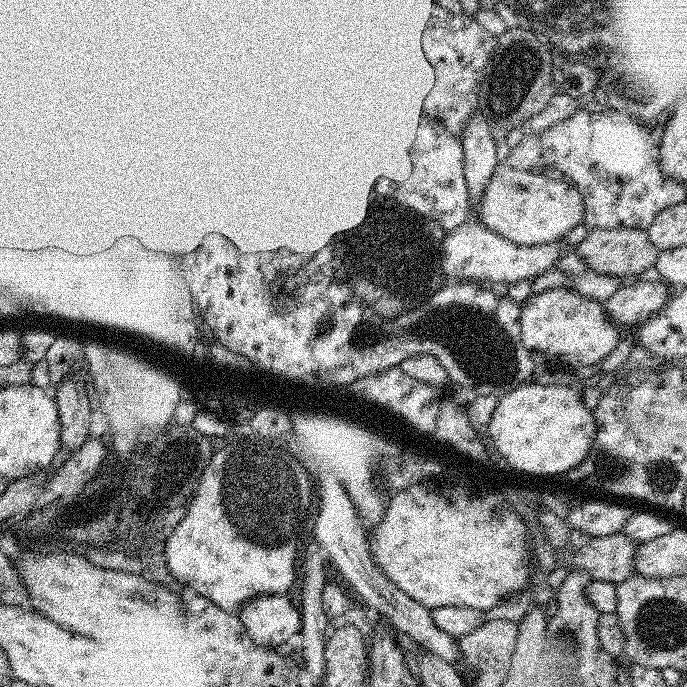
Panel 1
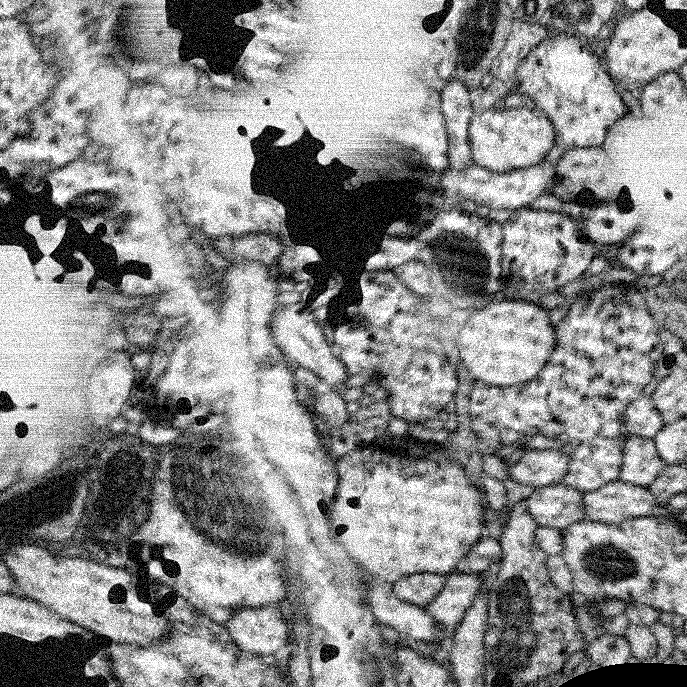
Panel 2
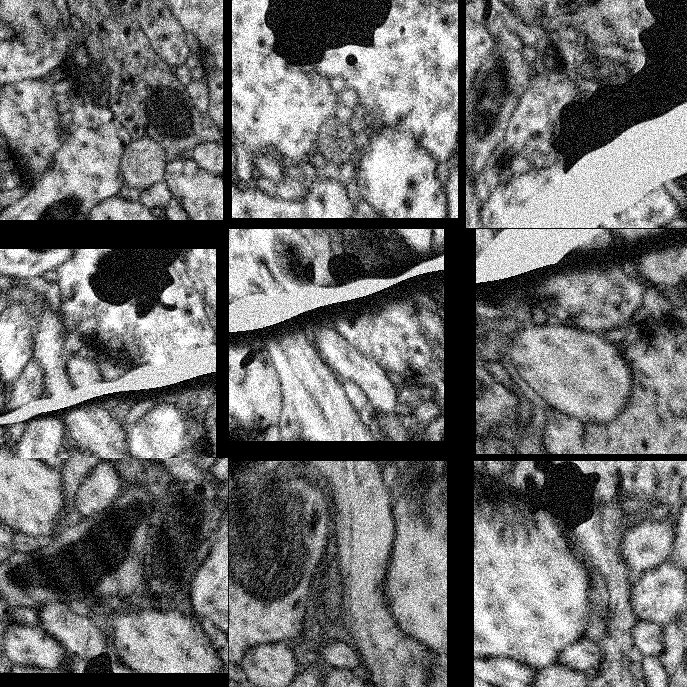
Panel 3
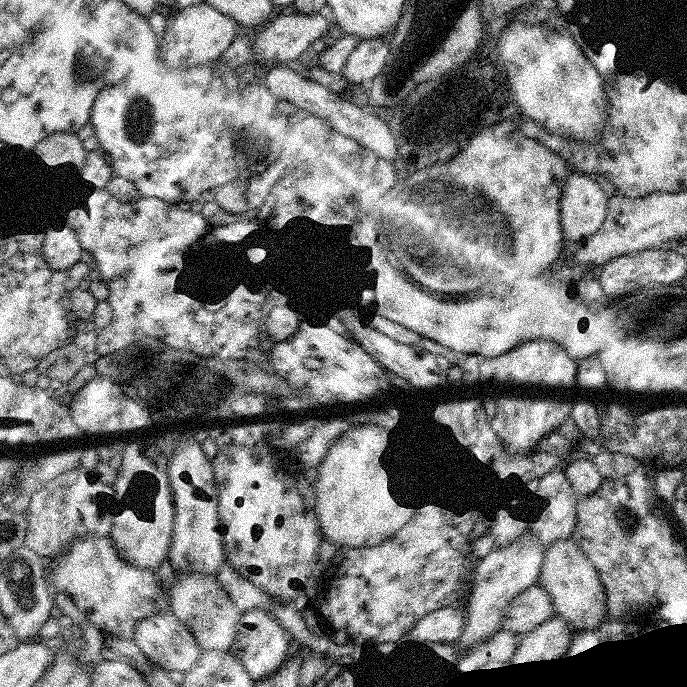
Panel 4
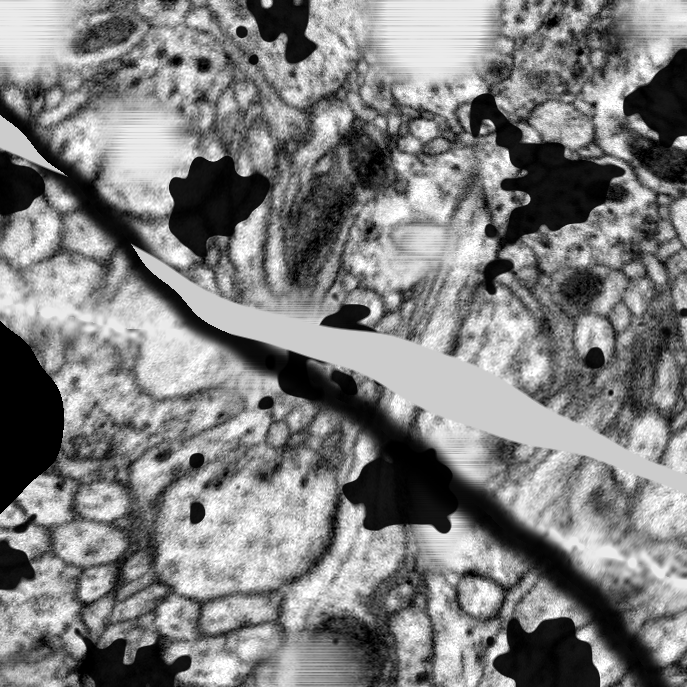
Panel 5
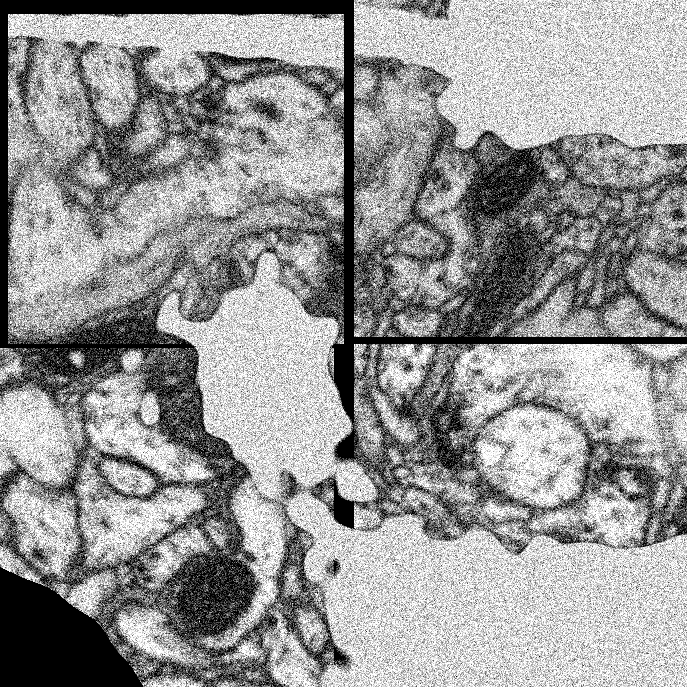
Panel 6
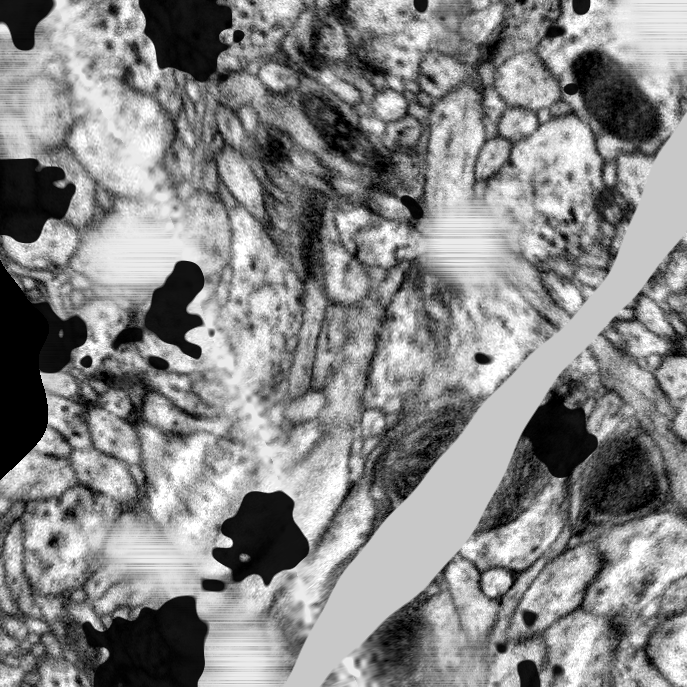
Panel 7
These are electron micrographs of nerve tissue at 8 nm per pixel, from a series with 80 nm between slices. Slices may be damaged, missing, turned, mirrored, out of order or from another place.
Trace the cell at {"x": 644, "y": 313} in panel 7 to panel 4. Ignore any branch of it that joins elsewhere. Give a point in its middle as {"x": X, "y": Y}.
{"x": 334, "y": 59}

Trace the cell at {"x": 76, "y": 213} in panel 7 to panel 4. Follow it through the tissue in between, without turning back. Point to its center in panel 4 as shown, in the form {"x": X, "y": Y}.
{"x": 203, "y": 606}

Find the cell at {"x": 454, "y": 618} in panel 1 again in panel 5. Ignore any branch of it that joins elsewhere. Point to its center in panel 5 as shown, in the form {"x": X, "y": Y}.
{"x": 217, "y": 616}

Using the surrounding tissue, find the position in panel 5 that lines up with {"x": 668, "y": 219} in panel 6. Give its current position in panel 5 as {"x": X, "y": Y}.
{"x": 197, "y": 83}

